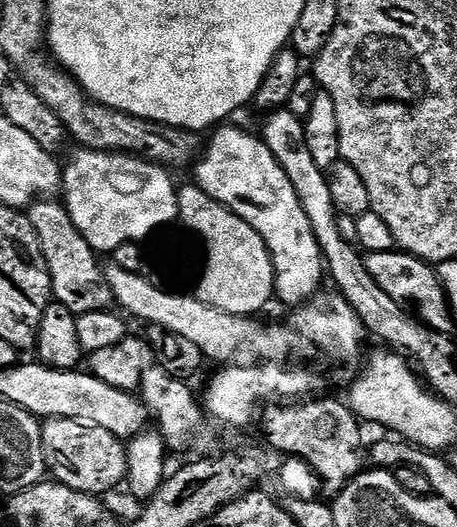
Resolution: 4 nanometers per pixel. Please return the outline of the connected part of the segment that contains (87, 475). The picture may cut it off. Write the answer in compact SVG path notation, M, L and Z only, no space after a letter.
M48 417L42 422L43 454L50 476L58 484L82 493L104 495L127 480L127 446L124 438L88 421Z

